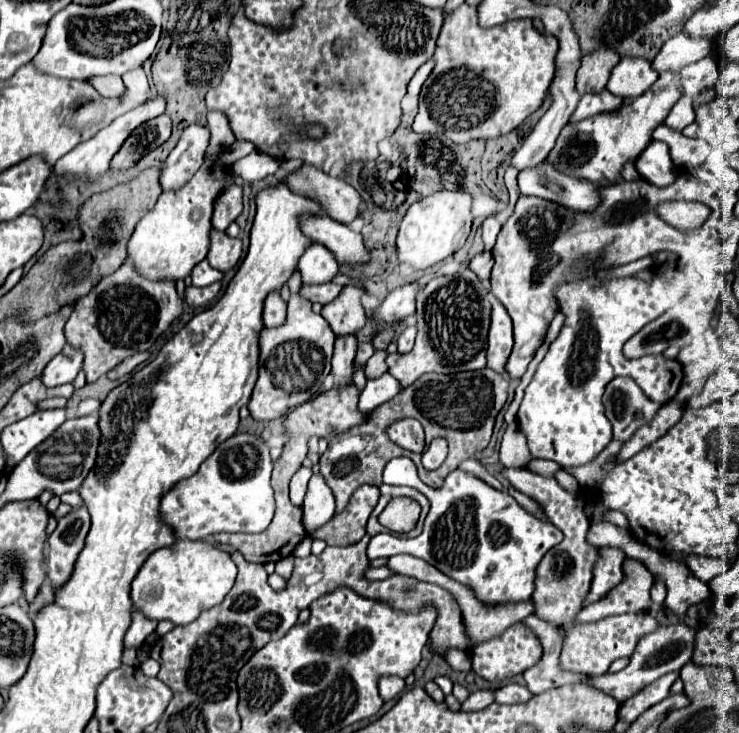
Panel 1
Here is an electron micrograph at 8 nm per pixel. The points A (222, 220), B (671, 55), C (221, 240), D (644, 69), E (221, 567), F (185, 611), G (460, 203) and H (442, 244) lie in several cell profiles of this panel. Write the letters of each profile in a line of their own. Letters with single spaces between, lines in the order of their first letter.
A
B
C
D
E F
G H

